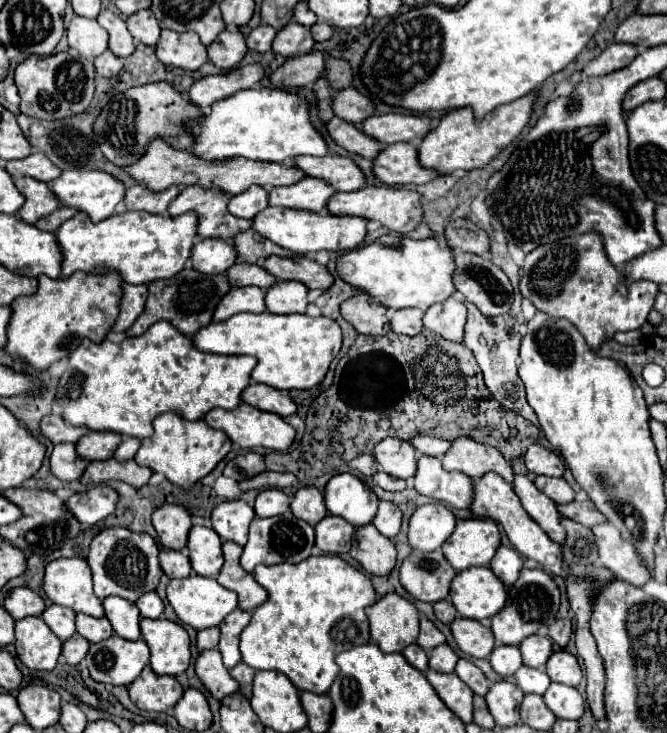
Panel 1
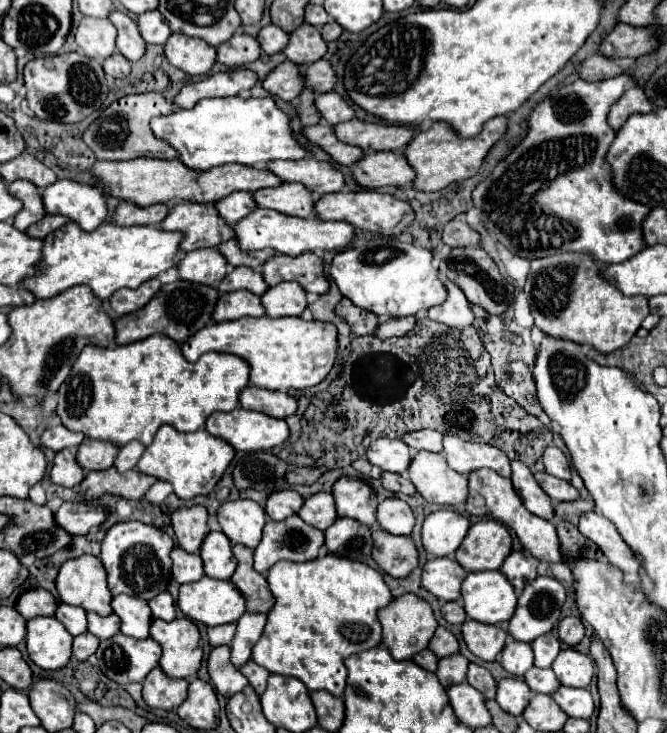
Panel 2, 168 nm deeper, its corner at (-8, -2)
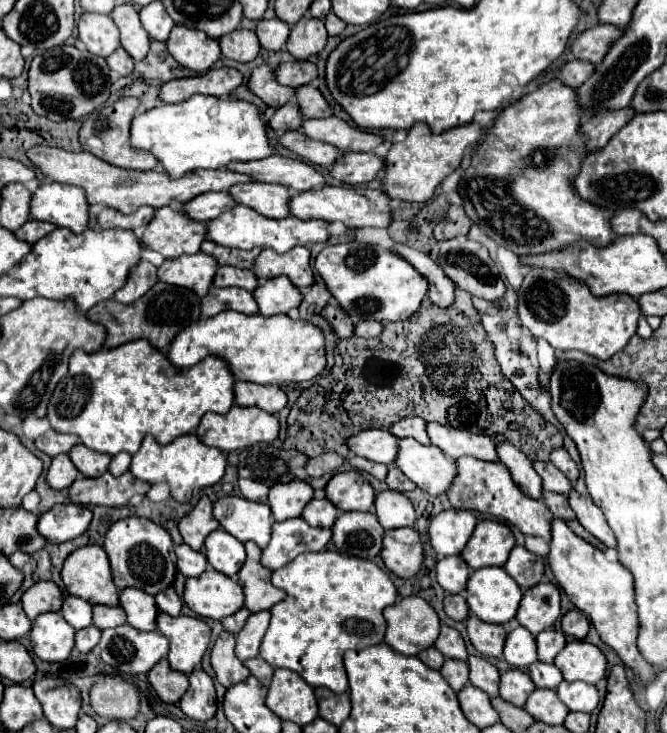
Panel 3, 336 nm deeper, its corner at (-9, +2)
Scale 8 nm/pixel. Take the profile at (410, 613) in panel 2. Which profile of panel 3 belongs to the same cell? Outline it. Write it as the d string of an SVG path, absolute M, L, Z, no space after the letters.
M407 596L385 612L385 642L403 656L417 656L435 644L441 624L437 612L419 596Z

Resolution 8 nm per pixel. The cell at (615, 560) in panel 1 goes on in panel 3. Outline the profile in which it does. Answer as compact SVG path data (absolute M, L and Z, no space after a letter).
M571 490L569 492L569 506L577 514L577 520L581 522L581 526L585 526L605 546L615 548L615 536L611 534L611 528L607 526L605 516L589 496L581 496L579 492Z

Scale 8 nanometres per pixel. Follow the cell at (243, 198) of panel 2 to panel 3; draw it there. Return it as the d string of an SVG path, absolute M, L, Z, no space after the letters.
M227 192L223 194L199 194L197 198L193 198L191 202L185 204L183 212L195 220L195 222L209 222L211 218L217 218L219 214L231 210L235 204L235 200L229 198Z

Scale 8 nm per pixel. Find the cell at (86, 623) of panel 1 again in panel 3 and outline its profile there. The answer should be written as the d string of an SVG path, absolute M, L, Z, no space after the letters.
M95 604L93 606L93 624L101 630L105 628L115 628L127 622L127 614L121 606L105 606L105 604Z

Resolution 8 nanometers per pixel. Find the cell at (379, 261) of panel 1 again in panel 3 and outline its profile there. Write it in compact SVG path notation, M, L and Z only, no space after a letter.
M357 242L325 246L315 258L315 270L323 278L333 300L337 300L351 318L377 320L383 324L411 318L429 288L427 280L391 250Z

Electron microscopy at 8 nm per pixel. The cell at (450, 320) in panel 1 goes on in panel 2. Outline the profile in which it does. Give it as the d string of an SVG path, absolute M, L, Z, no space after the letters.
M446 282L446 288L448 288L446 302L430 308L428 318L434 320L434 322L442 322L450 328L458 328L458 330L464 330L464 328L472 326L474 314L472 314L472 306L466 300L464 292L452 282Z

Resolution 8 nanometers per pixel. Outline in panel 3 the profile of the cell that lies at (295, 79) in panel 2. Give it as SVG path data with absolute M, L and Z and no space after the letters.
M263 64L263 66L259 66L259 68L255 68L255 70L251 72L251 78L249 78L249 82L247 82L247 88L249 88L255 96L259 96L267 106L271 106L271 108L279 108L279 106L287 104L289 98L295 94L293 88L281 86L281 84L275 80L273 68L267 66L267 64Z

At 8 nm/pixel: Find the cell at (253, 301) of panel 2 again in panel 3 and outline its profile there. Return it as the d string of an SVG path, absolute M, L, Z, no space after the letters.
M211 286L207 296L201 300L201 312L205 316L215 316L221 310L235 310L243 314L257 314L257 302L253 294L239 288L215 288Z

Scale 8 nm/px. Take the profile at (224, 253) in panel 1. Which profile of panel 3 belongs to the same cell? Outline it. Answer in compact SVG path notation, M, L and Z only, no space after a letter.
M203 252L191 256L179 256L175 260L165 260L157 268L157 276L165 284L183 286L193 290L199 298L203 298L215 276L215 260Z

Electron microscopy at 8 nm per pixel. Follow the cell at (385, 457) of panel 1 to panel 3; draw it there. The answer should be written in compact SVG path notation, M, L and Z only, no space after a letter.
M369 428L351 438L345 438L345 444L353 454L381 464L391 464L397 454L397 438L391 436L389 430Z

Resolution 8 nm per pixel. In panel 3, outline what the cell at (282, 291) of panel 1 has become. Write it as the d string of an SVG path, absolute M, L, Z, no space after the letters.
M283 276L271 278L257 286L253 298L259 304L259 314L263 316L287 314L291 308L297 308L301 304L301 292L295 290L295 286L291 286L291 280Z

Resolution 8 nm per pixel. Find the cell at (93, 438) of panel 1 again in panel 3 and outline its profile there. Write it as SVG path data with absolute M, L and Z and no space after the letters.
M83 444L73 446L69 452L69 458L75 464L75 468L81 472L81 476L85 476L85 478L101 476L109 468L109 462L111 462L109 454L99 454L99 452L87 450Z

